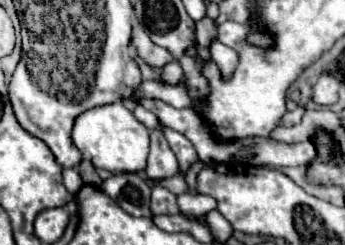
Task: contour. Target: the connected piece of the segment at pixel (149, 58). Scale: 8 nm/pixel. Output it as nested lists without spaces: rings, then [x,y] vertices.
[[[138,27],[132,29],[132,41],[130,41],[130,45],[136,49],[138,57],[144,63],[148,63],[150,67],[164,67],[166,63],[170,63],[174,59],[172,53],[168,53],[168,49],[162,49],[160,45],[152,43],[150,37],[142,29],[138,29]]]

